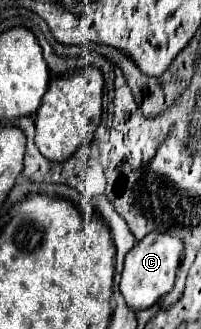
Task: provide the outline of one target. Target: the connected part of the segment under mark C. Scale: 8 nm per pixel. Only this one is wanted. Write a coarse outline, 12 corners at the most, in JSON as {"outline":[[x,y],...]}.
{"outline":[[147,234],[127,252],[121,294],[145,310],[171,292],[185,244]]}

